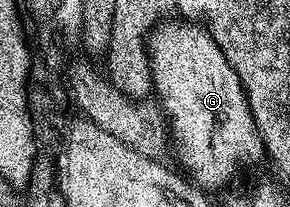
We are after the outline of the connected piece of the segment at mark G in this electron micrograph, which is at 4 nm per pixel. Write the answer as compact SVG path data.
M189 18L173 19L158 24L150 32L147 41L153 92L161 111L165 113L172 147L177 147L177 156L186 168L184 171L188 179L205 190L221 188L236 174L237 164L257 164L261 156L263 160L266 155L265 143L255 126L255 118L245 97L245 88L209 29Z

